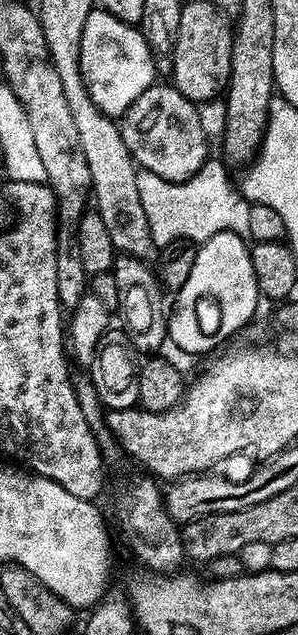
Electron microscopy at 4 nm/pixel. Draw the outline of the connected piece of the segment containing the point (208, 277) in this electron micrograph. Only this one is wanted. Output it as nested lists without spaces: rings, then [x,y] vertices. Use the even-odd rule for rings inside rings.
[[[228,230],[215,234],[214,242],[235,242],[235,250],[219,248],[213,250],[207,258],[196,249],[193,272],[189,272],[189,280],[185,280],[185,288],[174,295],[175,315],[167,318],[167,336],[170,345],[184,350],[187,354],[207,354],[214,346],[219,346],[230,334],[235,334],[255,314],[255,305],[261,302],[259,285],[253,280],[253,260],[248,243],[240,235],[231,234]],[[212,298],[219,305],[219,327],[215,334],[199,334],[199,301]]]

